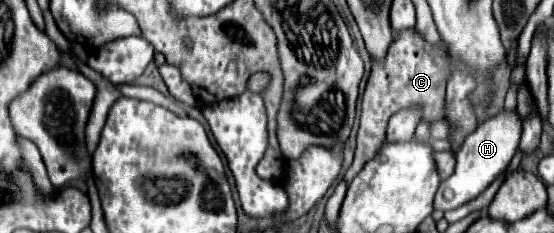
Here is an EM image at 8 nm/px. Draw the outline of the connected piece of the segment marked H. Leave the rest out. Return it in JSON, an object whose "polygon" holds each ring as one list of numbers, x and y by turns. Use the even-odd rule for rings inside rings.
{"polygon":[[503,108,499,114,481,122,475,128,475,132,471,132,465,138,461,150,457,152,455,172,447,180,441,182,441,186,435,194,433,208,447,212,447,210,453,210,453,208,465,204,467,200,479,196,481,190,485,190,487,184,491,184,493,178,497,178,497,174,503,172,507,168,507,164,511,162,513,154,519,148,521,132,523,132,523,122,521,122,521,116,517,114,517,110,505,110]]}

